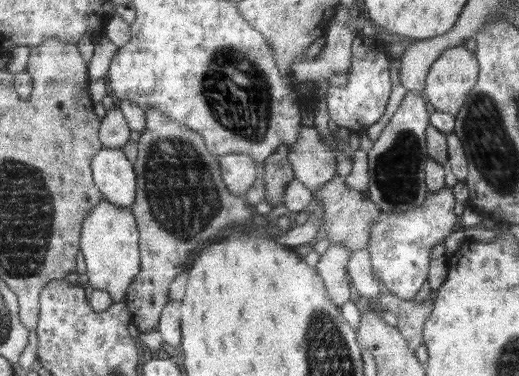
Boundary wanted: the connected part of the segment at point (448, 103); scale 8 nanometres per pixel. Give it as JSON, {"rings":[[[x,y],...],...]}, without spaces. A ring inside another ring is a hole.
{"rings":[[[459,46],[444,49],[429,72],[424,89],[425,97],[434,107],[435,112],[448,113],[454,116],[460,111],[466,96],[472,91],[477,77],[477,58],[467,48]]]}

